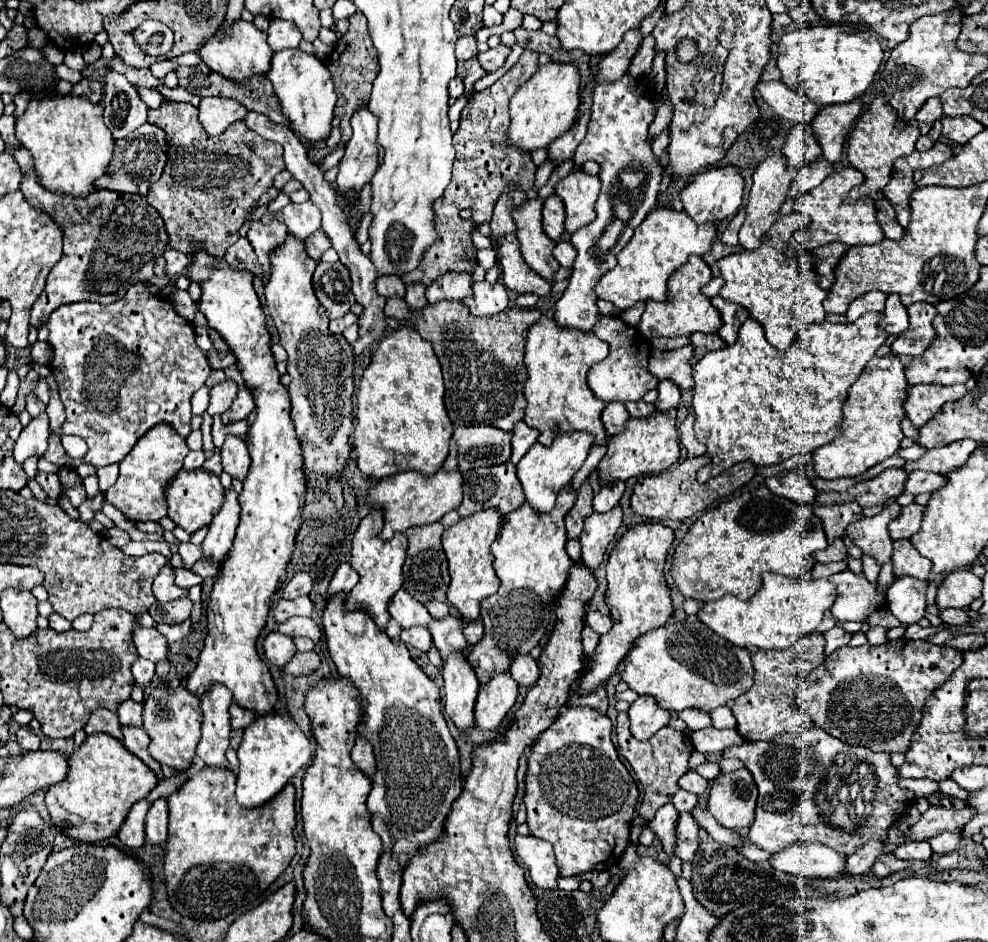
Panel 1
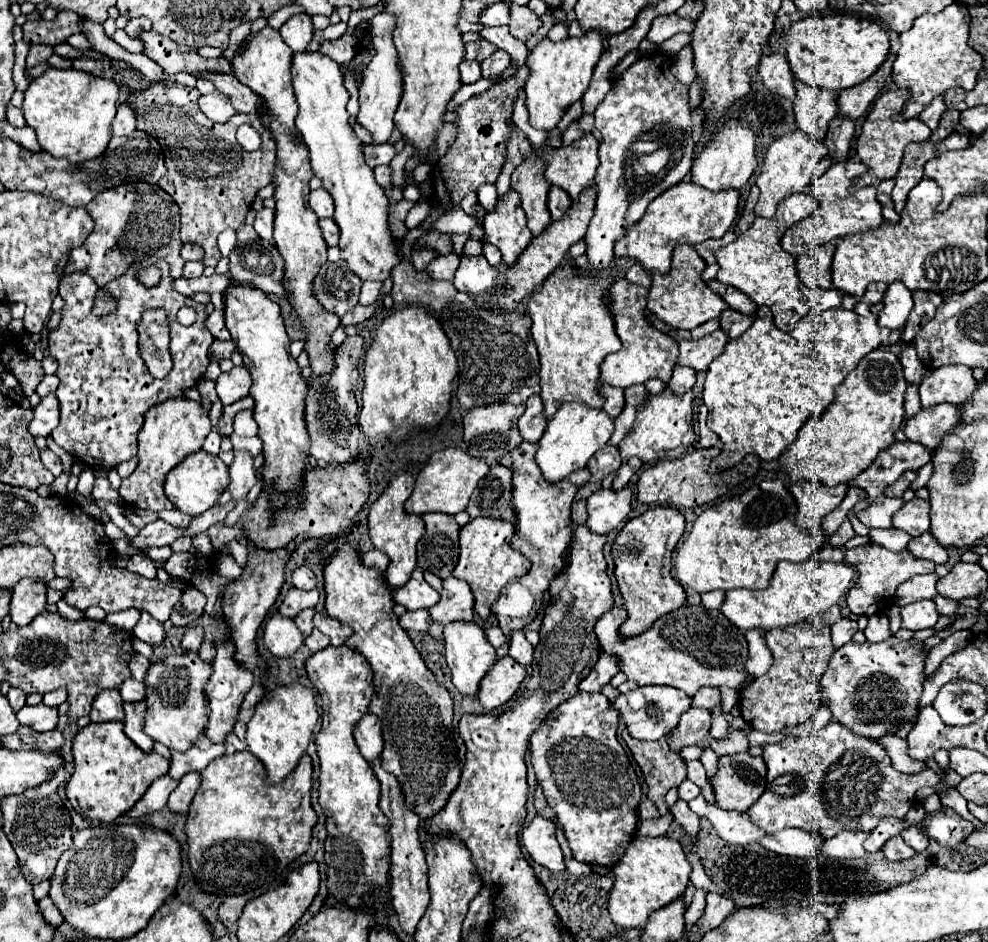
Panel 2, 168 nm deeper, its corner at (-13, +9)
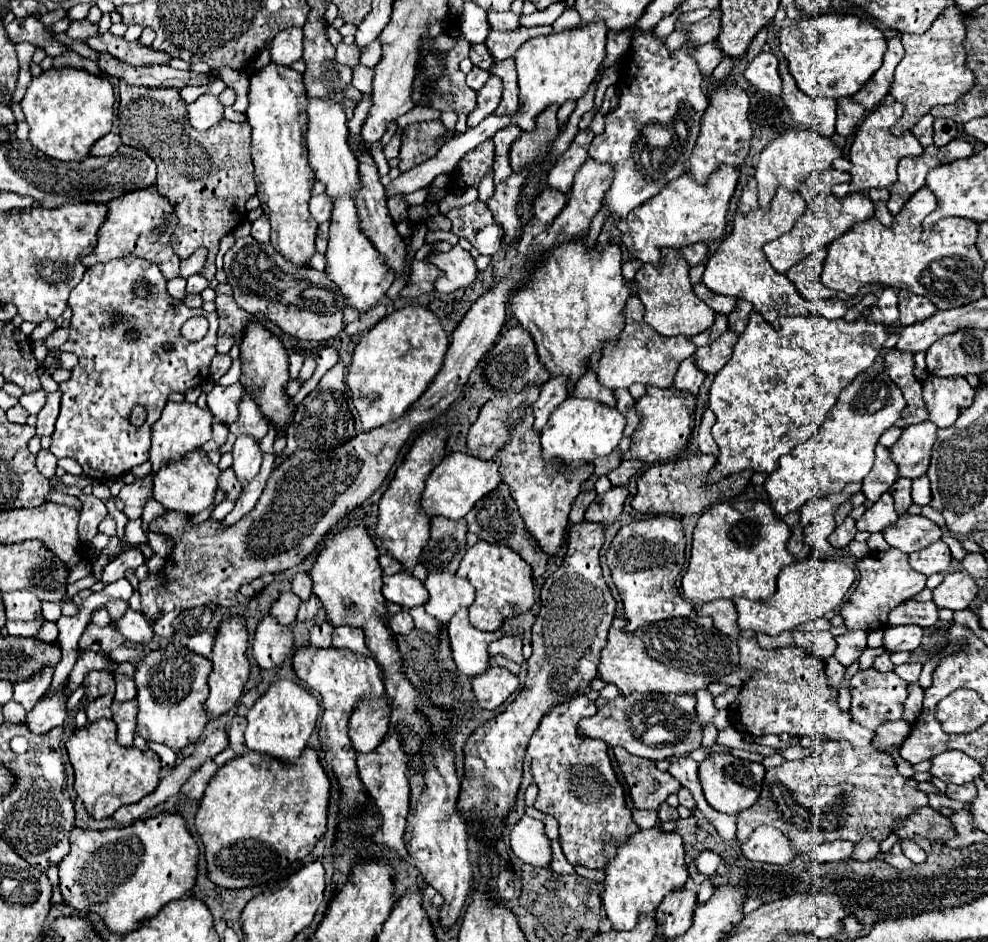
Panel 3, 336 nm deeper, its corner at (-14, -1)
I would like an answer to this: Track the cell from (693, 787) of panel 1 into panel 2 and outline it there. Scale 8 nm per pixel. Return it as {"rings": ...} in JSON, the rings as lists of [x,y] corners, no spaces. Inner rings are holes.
{"rings":[[[685,760],[685,764],[687,764],[687,778],[701,788],[701,796],[707,800],[707,804],[715,804],[703,764],[699,760]]]}

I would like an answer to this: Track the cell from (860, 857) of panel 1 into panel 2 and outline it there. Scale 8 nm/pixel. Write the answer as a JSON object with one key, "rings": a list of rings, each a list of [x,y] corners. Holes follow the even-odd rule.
{"rings":[[[839,832],[839,836],[833,836],[823,842],[821,852],[831,858],[863,858],[863,842],[867,836],[867,832]]]}

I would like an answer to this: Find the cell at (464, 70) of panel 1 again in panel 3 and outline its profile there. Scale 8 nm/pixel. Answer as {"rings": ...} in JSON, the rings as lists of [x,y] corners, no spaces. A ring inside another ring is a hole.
{"rings":[[[474,44],[474,46],[470,48],[470,54],[468,54],[468,56],[472,58],[474,66],[478,66],[478,68],[482,68],[482,70],[490,70],[490,68],[496,64],[494,56],[490,54],[490,50],[488,50],[484,44]]]}

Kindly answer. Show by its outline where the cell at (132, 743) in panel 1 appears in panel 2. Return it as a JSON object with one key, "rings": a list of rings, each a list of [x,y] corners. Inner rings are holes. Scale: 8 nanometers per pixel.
{"rings":[[[145,700],[141,702],[123,702],[123,710],[125,710],[125,736],[137,744],[141,750],[145,752],[151,752],[153,750],[153,738],[149,738],[145,732],[143,732],[143,716],[145,716]]]}

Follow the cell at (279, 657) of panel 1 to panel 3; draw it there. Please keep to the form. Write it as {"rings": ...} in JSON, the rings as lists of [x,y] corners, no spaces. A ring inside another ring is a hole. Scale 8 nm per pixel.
{"rings":[[[268,614],[256,630],[252,656],[256,658],[260,668],[278,668],[292,650],[294,650],[292,630],[288,626],[280,626],[276,618]]]}

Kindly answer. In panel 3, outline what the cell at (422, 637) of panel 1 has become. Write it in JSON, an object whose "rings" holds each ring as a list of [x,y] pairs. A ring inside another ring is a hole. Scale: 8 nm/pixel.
{"rings":[[[402,610],[398,614],[386,614],[386,620],[394,634],[408,634],[414,630],[414,620],[408,614],[408,610]]]}

